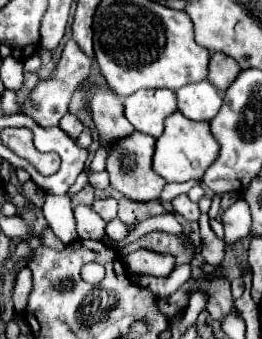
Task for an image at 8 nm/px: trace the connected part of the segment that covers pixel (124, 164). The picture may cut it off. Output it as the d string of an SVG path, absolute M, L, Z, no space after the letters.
M134 132L132 136L120 140L112 150L108 150L108 164L106 170L110 174L110 184L118 192L122 192L126 198L132 198L136 202L148 202L148 200L158 200L162 188L166 186L164 178L160 178L152 170L152 154L154 154L154 144L156 138L148 134Z

